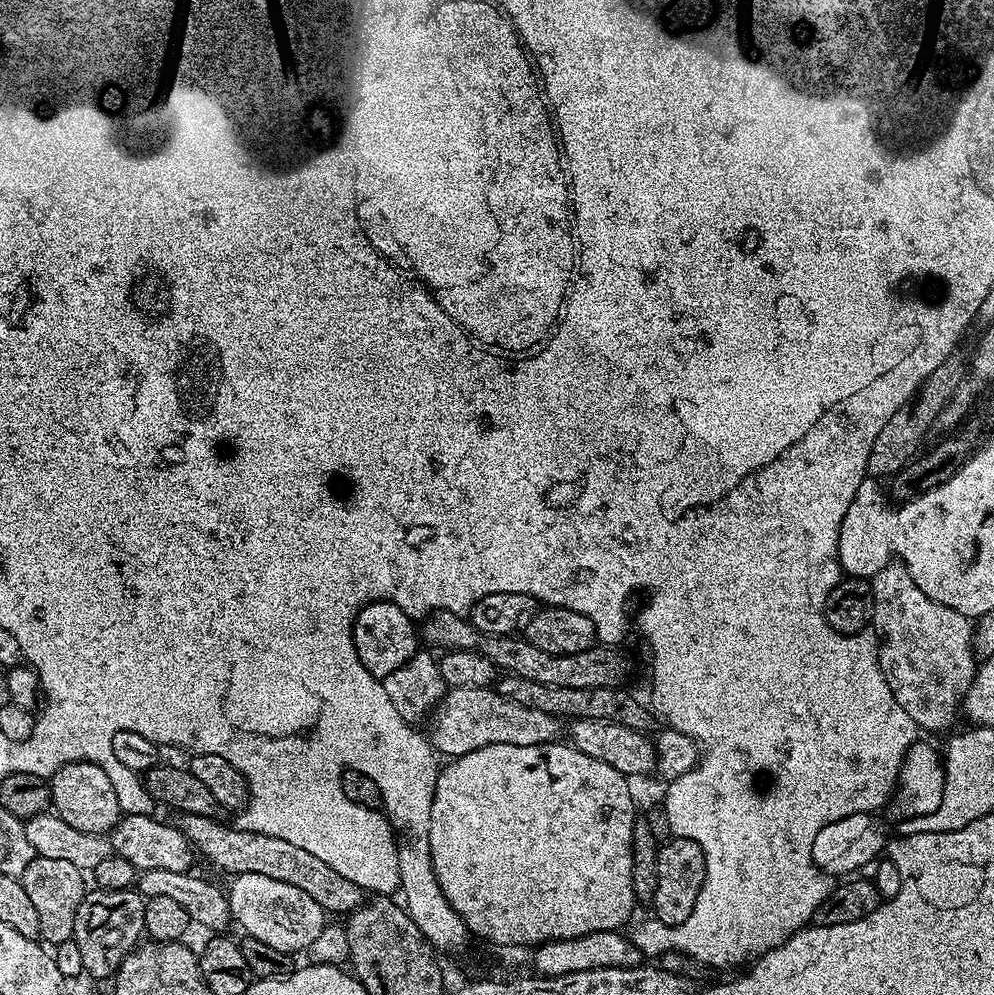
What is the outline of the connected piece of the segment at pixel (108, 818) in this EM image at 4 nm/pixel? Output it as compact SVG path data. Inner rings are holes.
M70 760L50 778L51 807L74 830L82 830L99 836L111 833L122 815L120 796L112 785L109 769L94 766L85 760Z

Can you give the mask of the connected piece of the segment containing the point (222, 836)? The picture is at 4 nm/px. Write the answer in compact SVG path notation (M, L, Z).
M183 814L179 817L180 833L188 839L197 853L202 852L216 868L229 872L235 878L242 874L266 874L277 882L286 882L289 886L298 886L302 894L310 894L314 902L323 908L325 913L341 912L347 914L365 903L366 892L344 878L333 867L322 862L315 854L302 850L282 838L270 838L270 834L244 832L241 828L219 824L219 819L198 814Z

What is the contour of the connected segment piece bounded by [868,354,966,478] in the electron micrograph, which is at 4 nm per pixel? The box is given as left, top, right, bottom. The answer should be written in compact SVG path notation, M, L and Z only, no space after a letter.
M953 354L944 360L942 366L938 366L938 370L934 370L934 374L925 378L912 399L904 403L902 410L898 410L898 414L894 414L894 418L890 418L890 422L886 422L886 426L882 426L882 434L878 434L878 438L874 438L874 446L870 450L869 477L891 478L902 471L909 460L921 451L922 445L925 443L923 440L927 438L928 431L932 427L934 429L937 427L942 410L956 395L956 387L966 378L965 361L963 364L958 357L959 355Z

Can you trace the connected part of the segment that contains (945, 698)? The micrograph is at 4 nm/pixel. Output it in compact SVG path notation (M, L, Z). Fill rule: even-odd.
M889 562L885 564L883 568L878 570L876 576L871 577L870 583L872 586L872 623L870 628L878 641L882 674L890 686L894 698L898 698L898 706L902 706L902 710L906 710L906 714L910 714L910 718L914 718L914 722L917 723L917 726L927 732L940 734L943 728L948 728L955 722L956 712L958 716L964 703L964 696L972 684L972 679L976 676L978 657L974 651L973 621L967 616L958 614L958 610L950 610L950 606L942 606L938 602L934 602L934 598L922 594L922 590L918 590L918 582L914 582L914 578L908 573L908 568L905 564L899 562Z

